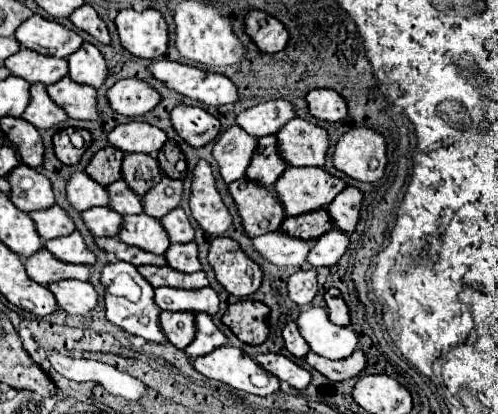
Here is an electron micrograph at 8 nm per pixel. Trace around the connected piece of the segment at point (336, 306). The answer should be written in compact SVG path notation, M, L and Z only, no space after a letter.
M332 287L326 291L324 299L326 299L326 307L330 311L330 319L338 325L350 325L350 309L348 309L342 293L336 287Z

